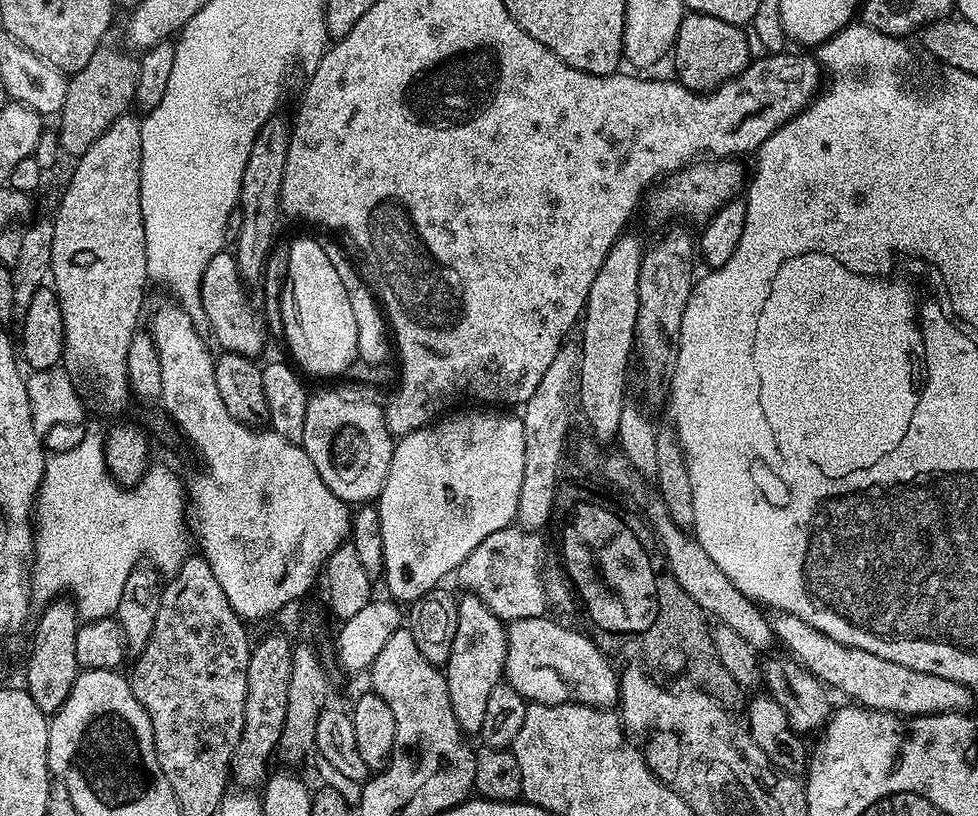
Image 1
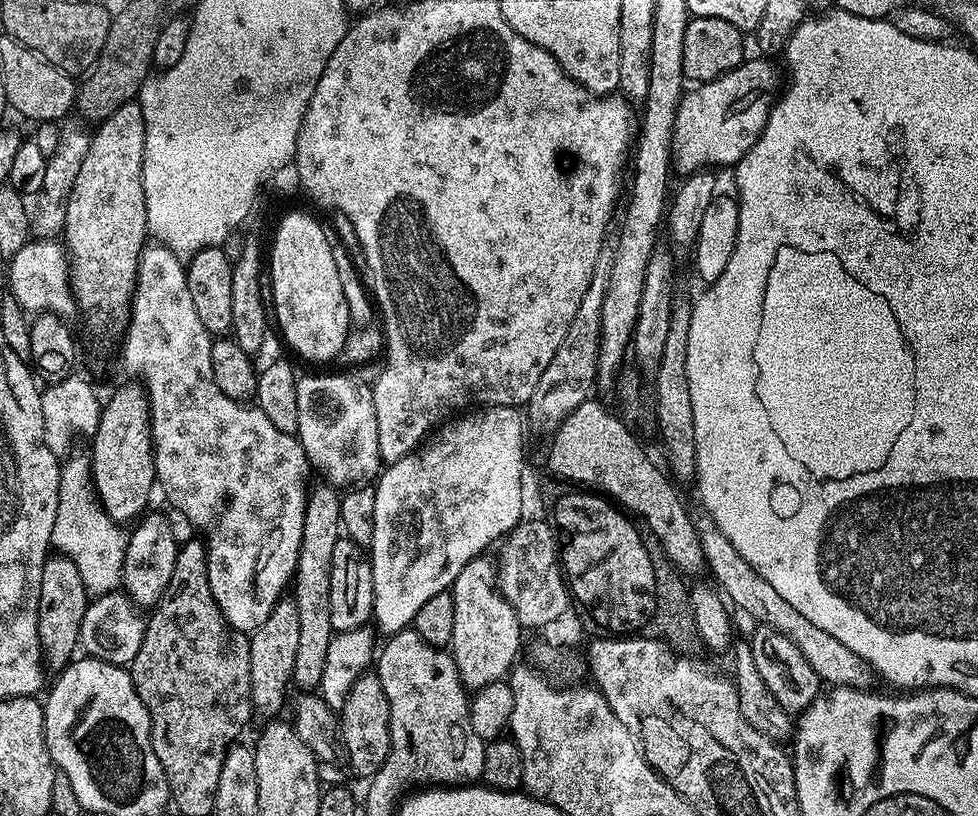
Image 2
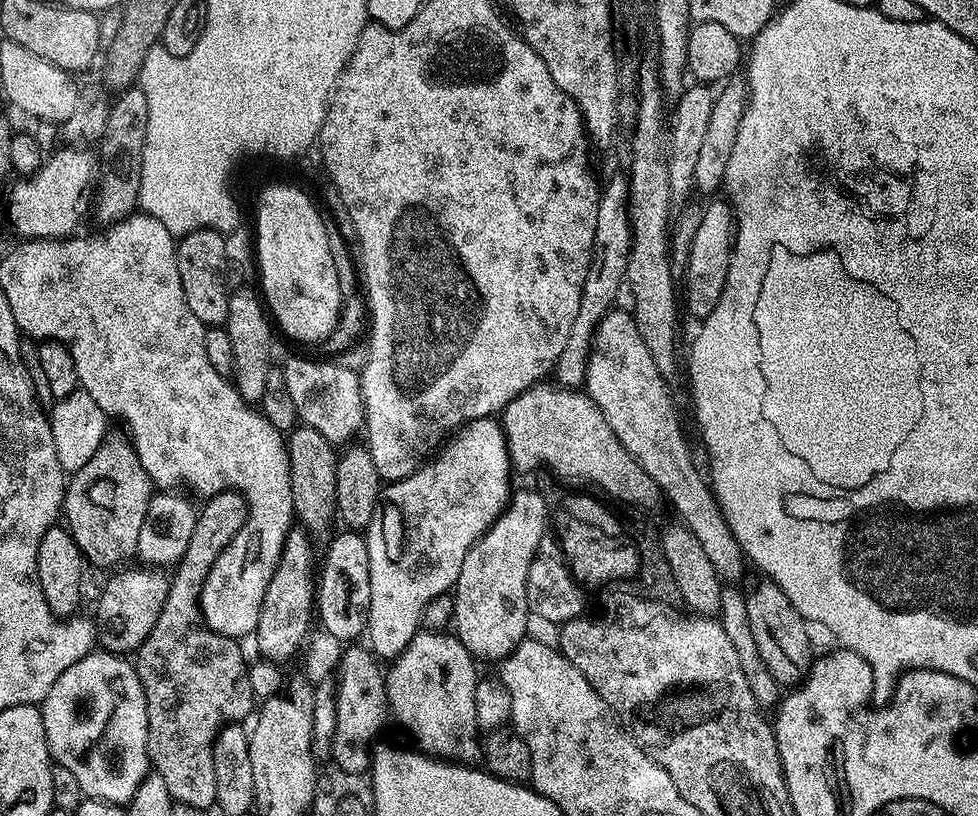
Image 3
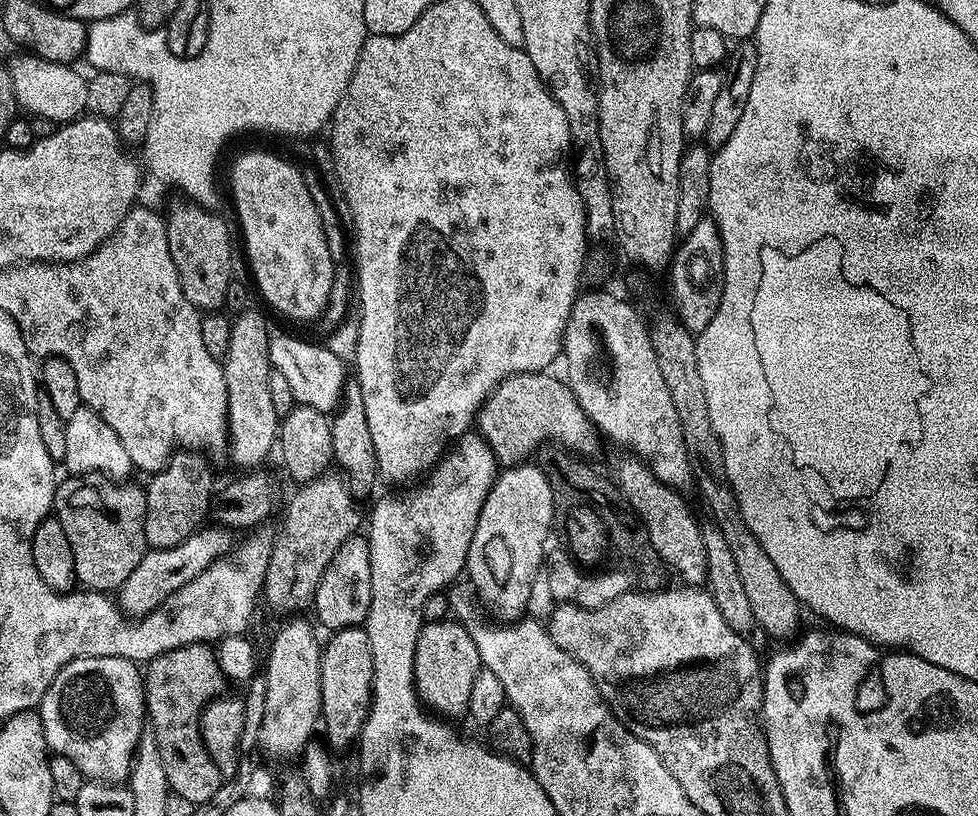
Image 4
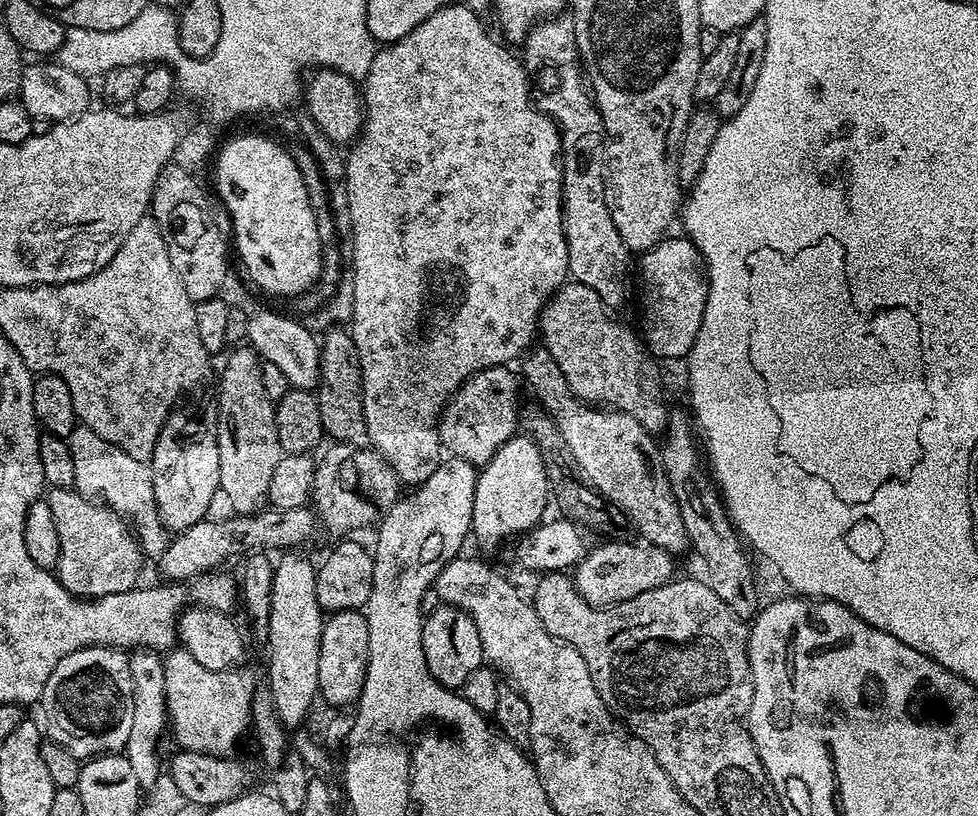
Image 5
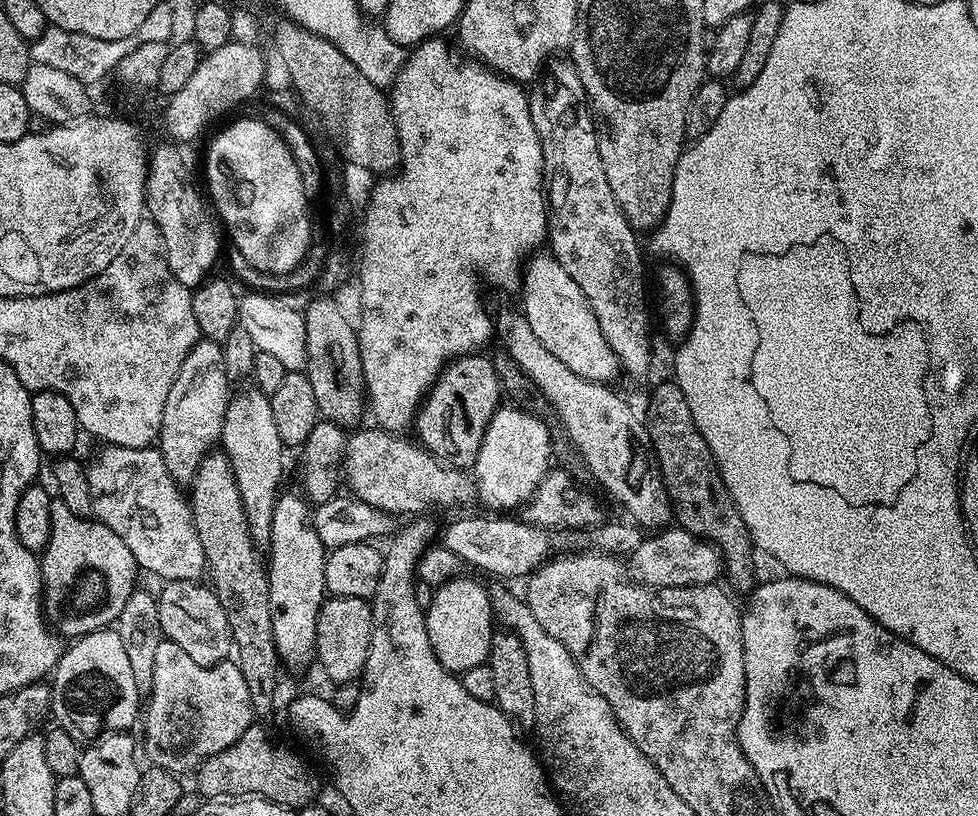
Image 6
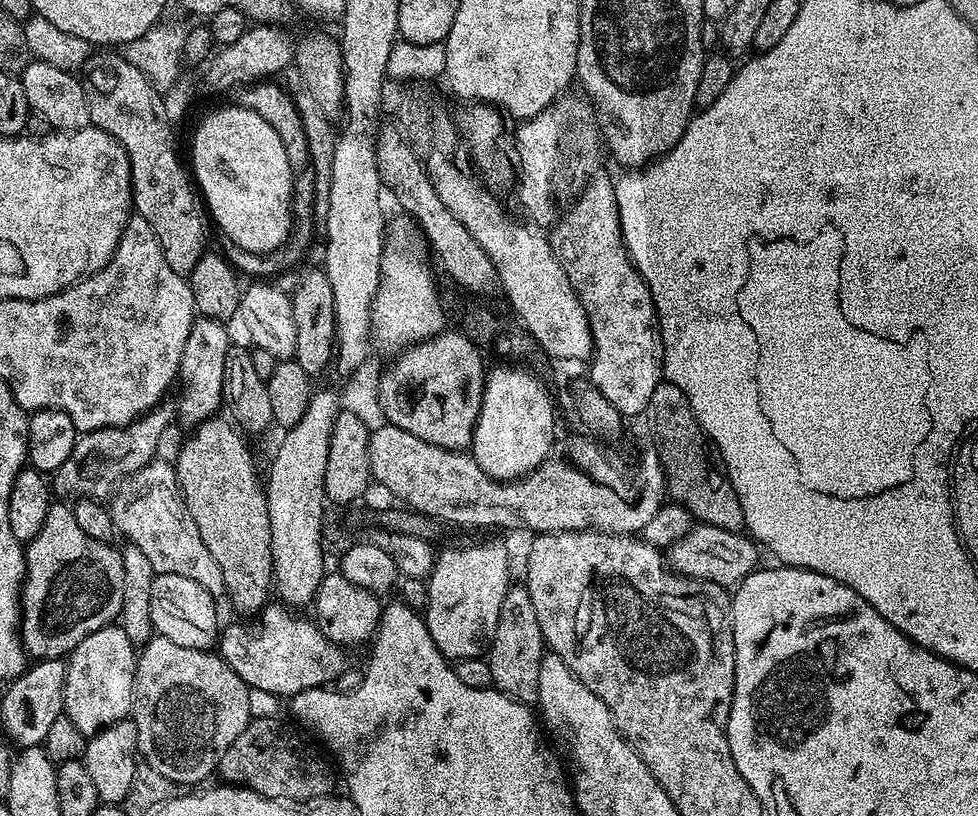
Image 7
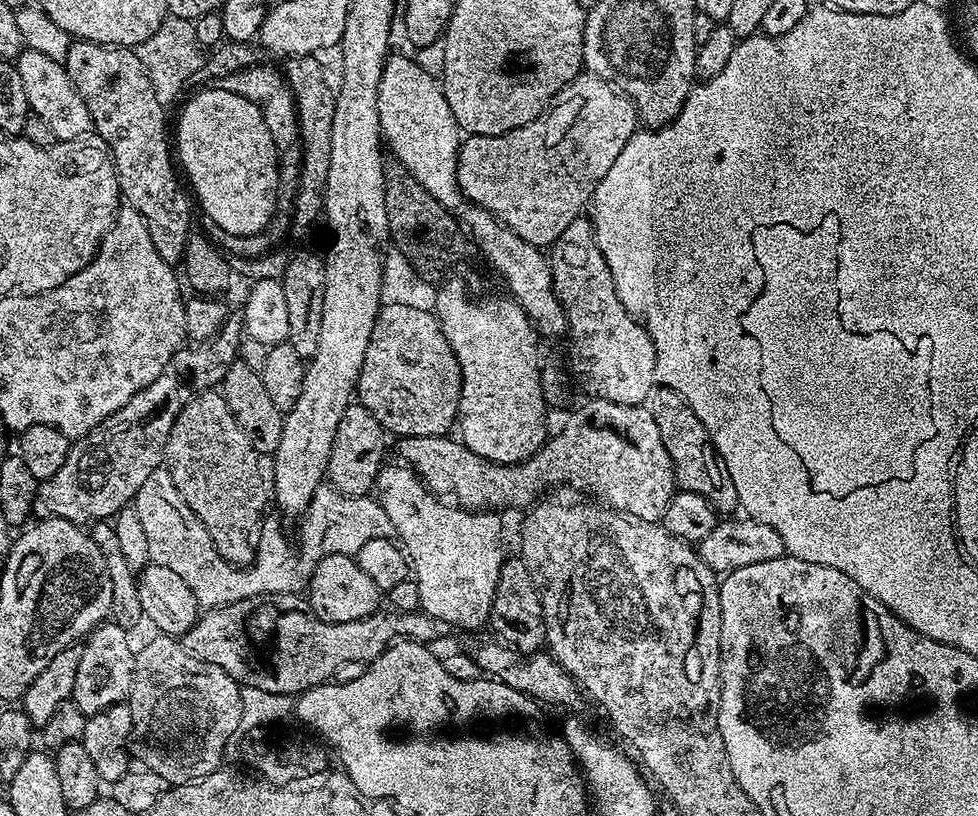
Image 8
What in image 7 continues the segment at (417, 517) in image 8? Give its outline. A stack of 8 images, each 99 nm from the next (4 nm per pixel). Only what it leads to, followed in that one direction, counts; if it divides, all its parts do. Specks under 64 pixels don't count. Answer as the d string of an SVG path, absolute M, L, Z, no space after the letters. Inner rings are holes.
M484 540L481 544L464 544L461 548L448 548L437 555L436 565L428 575L428 609L422 614L424 624L434 638L434 646L449 662L483 657L492 645L494 630L498 630L498 614L502 598L510 587L508 581L508 552L500 540Z

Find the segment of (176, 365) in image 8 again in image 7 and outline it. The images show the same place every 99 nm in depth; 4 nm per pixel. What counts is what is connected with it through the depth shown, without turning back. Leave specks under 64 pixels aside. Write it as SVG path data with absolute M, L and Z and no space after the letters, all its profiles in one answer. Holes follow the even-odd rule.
M161 402L125 428L103 428L83 433L77 439L74 450L70 450L70 458L66 458L66 462L62 462L60 469L54 473L55 495L57 492L60 498L72 496L81 500L107 501L129 476L157 459L160 439L177 416L177 409L173 405L171 408L168 402Z

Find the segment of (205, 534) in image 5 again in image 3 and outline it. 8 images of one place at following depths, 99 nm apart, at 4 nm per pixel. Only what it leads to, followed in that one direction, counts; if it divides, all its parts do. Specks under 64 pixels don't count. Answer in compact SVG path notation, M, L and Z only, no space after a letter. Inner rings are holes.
M132 566L121 567L109 575L113 576L105 582L104 589L96 600L94 623L99 647L105 652L135 653L150 634L150 630L154 630L154 622L158 622L158 614L162 614L162 606L166 602L170 581L167 571L155 566L128 567Z

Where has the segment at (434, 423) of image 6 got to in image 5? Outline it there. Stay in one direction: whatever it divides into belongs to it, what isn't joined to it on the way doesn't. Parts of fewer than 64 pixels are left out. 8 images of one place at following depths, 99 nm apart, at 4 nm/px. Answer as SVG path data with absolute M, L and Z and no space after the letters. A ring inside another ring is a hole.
M499 364L493 368L487 368L473 374L444 405L440 415L440 442L445 449L452 451L451 455L457 460L464 460L467 464L483 466L489 464L494 454L511 436L517 435L520 426L520 388L522 380L519 375L512 373L511 367Z

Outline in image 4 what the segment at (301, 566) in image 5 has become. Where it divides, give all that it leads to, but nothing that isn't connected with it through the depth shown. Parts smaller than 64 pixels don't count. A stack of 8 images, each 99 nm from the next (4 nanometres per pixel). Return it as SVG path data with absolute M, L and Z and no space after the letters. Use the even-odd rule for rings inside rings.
M288 618L284 625L276 632L272 640L272 649L268 652L268 667L263 669L266 676L265 714L262 717L260 732L260 751L270 761L292 760L295 761L304 751L308 741L313 739L315 730L321 723L320 718L320 654L321 641L316 641L312 628L304 618Z

